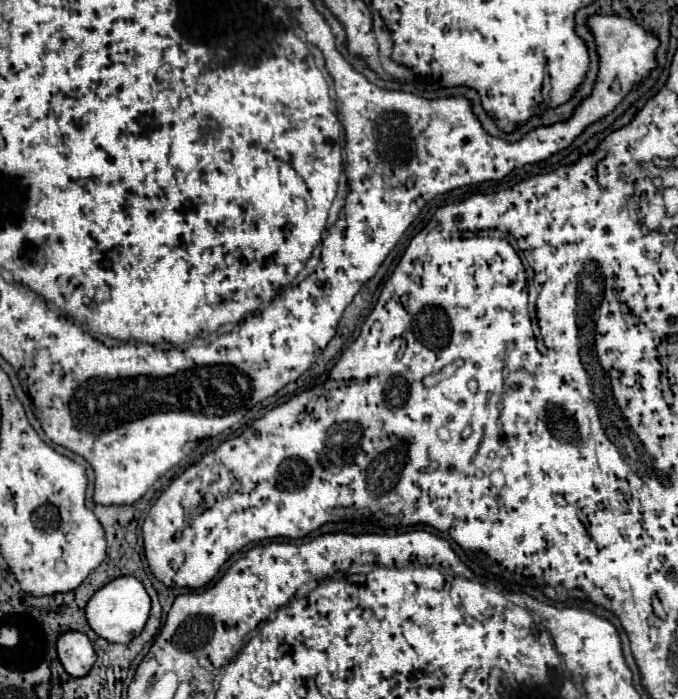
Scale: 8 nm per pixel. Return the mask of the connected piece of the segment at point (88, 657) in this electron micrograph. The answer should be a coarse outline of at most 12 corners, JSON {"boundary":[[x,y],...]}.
{"boundary":[[82,632],[58,638],[58,658],[70,676],[82,678],[96,652]]}

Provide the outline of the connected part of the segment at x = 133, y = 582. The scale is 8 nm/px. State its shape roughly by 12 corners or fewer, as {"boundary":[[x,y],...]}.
{"boundary":[[134,576],[102,586],[88,626],[108,642],[136,638],[150,596]]}

